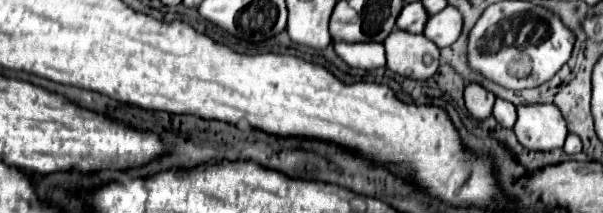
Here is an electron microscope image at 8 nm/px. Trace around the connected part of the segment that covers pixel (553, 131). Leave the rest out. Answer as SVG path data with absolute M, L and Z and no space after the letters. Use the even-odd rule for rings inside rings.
M520 104L514 132L528 150L562 148L568 136L566 120L556 104Z

